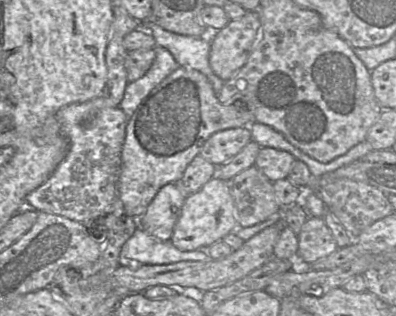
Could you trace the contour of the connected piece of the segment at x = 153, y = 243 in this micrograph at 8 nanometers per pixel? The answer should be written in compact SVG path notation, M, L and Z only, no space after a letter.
M138 227L124 243L121 259L136 260L142 265L162 265L180 261L206 261L209 259L206 249L181 251L170 240L161 241Z

